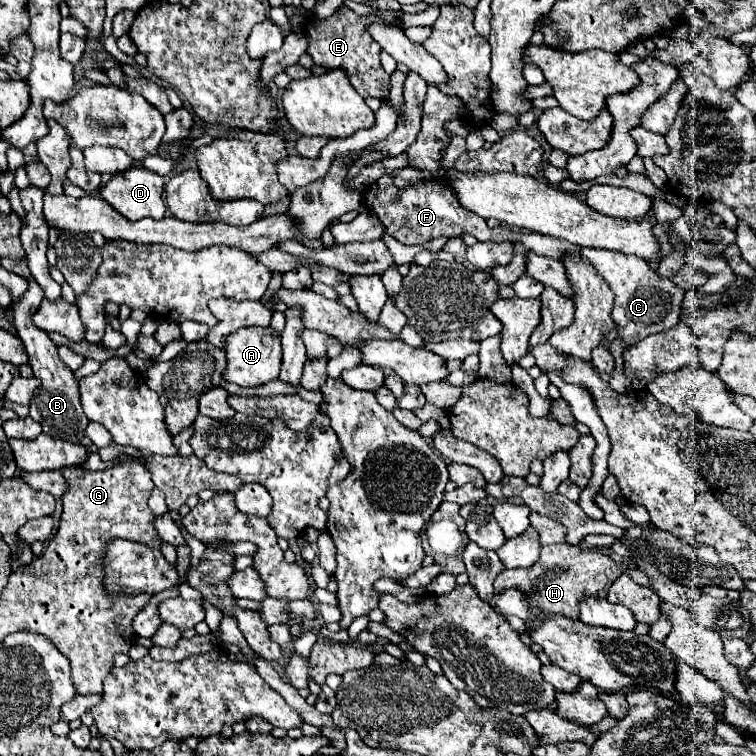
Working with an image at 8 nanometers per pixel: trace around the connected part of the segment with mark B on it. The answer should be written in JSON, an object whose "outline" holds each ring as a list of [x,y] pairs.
{"outline":[[[27,280],[27,282],[29,282],[27,292],[23,296],[19,296],[11,308],[13,308],[13,316],[15,316],[15,326],[19,328],[19,338],[23,340],[25,350],[29,354],[35,378],[41,380],[41,388],[37,390],[33,404],[29,404],[29,410],[31,410],[29,416],[43,426],[43,434],[61,438],[67,442],[79,442],[85,436],[85,428],[89,424],[89,420],[81,408],[81,402],[79,402],[79,384],[73,378],[73,372],[59,360],[57,348],[49,340],[47,332],[43,332],[41,328],[37,328],[33,324],[33,314],[37,312],[39,304],[43,300],[43,290],[39,288],[39,284],[35,280]]]}

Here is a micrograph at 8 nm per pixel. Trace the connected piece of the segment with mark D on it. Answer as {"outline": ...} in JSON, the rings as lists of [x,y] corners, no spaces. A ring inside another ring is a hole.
{"outline":[[[135,166],[121,174],[115,174],[101,188],[101,198],[131,222],[137,222],[145,216],[163,218],[167,210],[163,200],[163,186],[163,176]]]}

